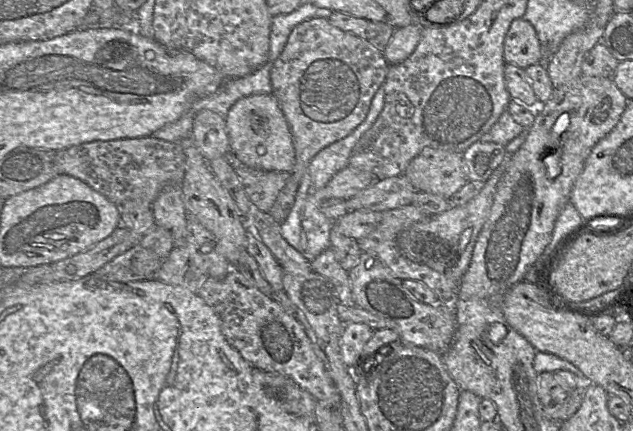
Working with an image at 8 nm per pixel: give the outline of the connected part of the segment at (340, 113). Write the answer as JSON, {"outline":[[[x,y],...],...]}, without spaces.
{"outline":[[[312,18],[293,29],[282,53],[273,63],[270,76],[272,94],[287,120],[295,150],[294,168],[269,211],[278,223],[283,223],[289,215],[301,180],[314,156],[328,145],[348,136],[364,121],[375,93],[386,79],[389,67],[382,52],[366,40],[333,26],[327,18]]]}

